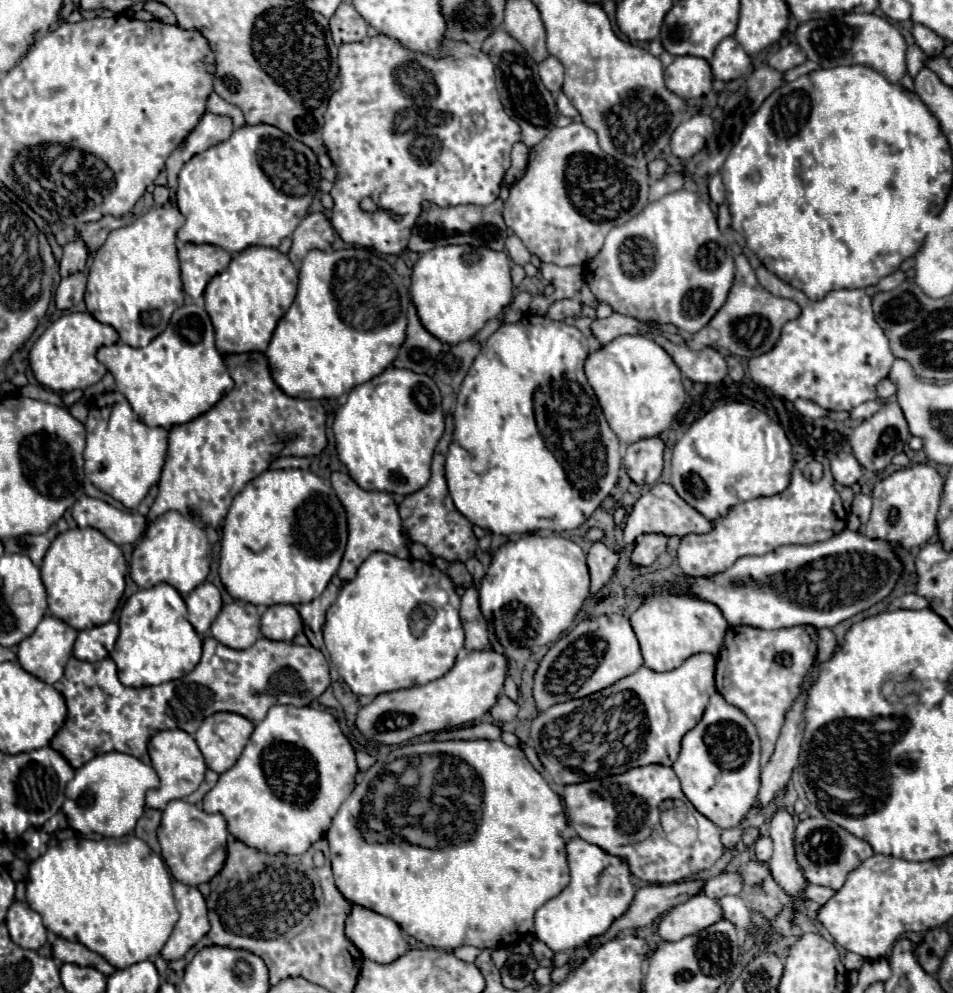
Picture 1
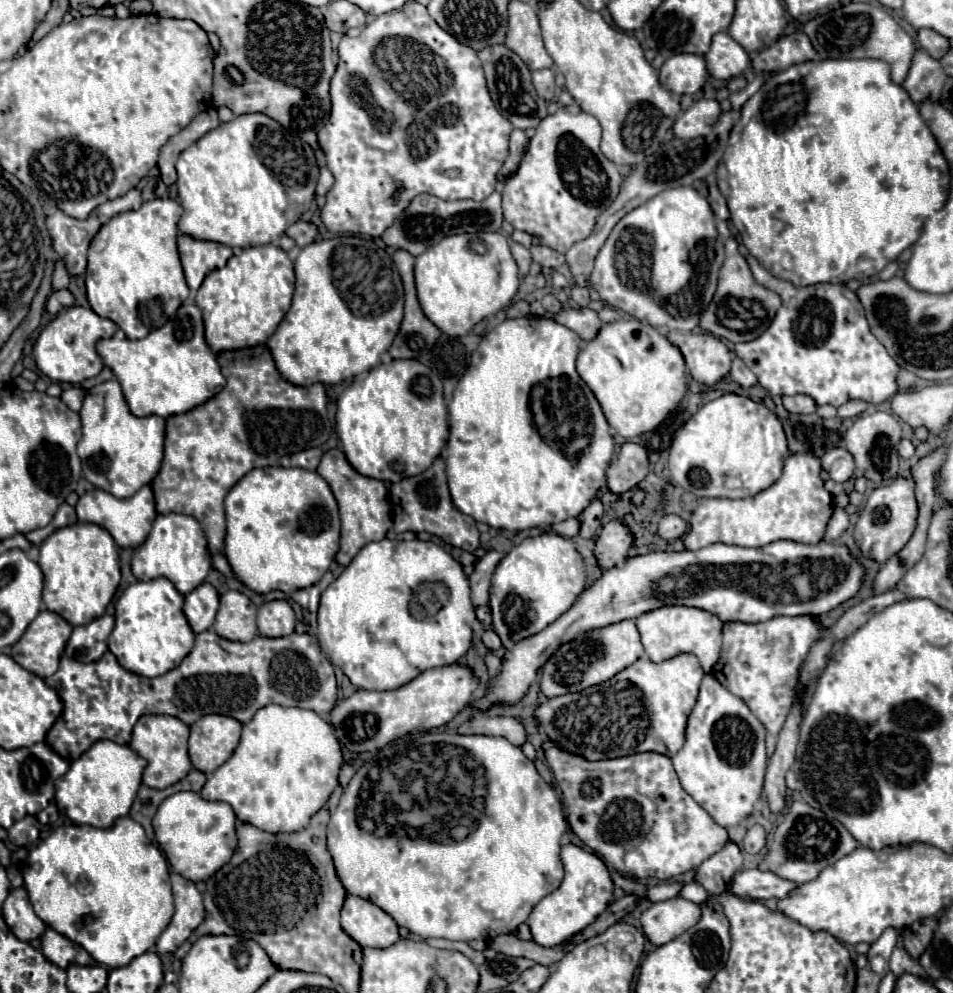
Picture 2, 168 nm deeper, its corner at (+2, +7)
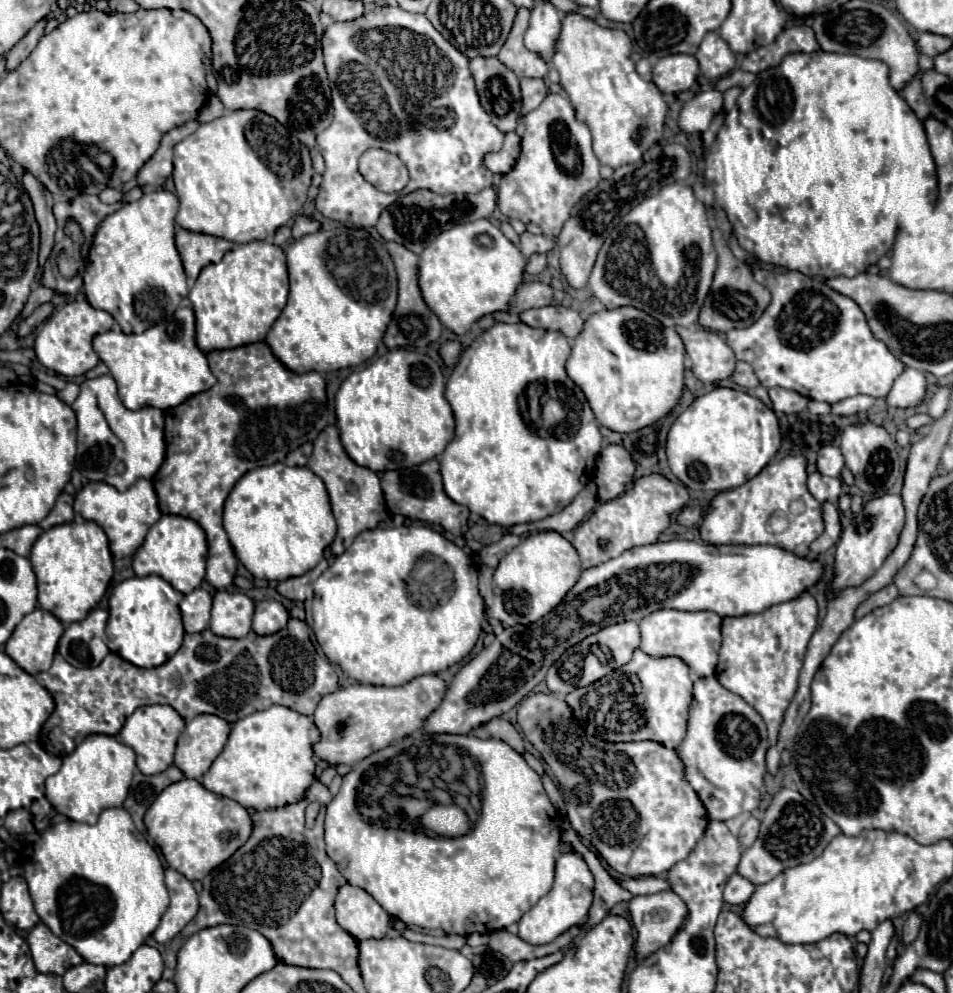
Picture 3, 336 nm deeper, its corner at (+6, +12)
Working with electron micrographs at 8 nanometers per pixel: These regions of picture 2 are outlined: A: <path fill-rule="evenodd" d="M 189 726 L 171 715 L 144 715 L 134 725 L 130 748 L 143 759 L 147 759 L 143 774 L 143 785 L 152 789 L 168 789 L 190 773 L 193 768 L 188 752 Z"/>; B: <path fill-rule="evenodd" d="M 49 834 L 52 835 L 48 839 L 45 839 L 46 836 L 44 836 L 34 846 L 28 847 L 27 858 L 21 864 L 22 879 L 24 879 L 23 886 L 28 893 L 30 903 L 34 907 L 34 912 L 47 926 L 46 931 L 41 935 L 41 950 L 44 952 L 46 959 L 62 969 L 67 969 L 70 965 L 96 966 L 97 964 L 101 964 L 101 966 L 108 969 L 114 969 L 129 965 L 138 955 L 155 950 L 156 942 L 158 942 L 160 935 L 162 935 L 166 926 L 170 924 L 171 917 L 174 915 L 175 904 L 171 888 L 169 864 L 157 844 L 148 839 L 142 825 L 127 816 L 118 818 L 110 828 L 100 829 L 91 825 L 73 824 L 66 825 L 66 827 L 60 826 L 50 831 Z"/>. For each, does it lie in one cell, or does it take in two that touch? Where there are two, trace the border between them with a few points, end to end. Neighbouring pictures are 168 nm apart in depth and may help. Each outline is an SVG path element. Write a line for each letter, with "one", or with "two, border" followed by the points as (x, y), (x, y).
A: one
B: two, border (47, 927), (49, 926), (77, 942), (97, 963)

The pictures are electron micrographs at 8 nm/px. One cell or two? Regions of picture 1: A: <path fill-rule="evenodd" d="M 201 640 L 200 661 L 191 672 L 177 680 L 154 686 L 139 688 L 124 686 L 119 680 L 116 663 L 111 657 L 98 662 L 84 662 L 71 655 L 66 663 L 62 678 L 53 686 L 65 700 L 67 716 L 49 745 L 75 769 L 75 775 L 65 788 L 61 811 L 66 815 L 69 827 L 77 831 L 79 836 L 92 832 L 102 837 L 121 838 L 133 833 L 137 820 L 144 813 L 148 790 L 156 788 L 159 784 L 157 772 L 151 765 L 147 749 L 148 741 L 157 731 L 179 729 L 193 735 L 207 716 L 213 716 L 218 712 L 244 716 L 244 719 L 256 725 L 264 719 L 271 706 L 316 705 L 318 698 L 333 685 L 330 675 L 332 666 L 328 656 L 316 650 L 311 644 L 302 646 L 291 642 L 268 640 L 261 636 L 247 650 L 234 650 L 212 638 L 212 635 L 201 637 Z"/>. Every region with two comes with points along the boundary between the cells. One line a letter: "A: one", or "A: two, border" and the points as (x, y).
A: two, border (150, 765), (133, 755), (113, 750), (96, 754), (86, 763), (75, 769)

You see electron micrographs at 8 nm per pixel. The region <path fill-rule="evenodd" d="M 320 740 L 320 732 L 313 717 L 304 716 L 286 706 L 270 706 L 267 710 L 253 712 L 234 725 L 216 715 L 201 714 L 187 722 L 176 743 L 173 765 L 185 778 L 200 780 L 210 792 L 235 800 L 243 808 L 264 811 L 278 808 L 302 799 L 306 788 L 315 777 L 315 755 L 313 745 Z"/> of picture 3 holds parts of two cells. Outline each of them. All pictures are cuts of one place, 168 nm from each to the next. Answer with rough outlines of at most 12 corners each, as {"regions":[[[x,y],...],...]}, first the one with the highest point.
{"regions":[[[270,706],[231,725],[200,781],[251,811],[316,778],[313,717]],[[196,716],[180,733],[173,765],[200,780],[231,724]]]}

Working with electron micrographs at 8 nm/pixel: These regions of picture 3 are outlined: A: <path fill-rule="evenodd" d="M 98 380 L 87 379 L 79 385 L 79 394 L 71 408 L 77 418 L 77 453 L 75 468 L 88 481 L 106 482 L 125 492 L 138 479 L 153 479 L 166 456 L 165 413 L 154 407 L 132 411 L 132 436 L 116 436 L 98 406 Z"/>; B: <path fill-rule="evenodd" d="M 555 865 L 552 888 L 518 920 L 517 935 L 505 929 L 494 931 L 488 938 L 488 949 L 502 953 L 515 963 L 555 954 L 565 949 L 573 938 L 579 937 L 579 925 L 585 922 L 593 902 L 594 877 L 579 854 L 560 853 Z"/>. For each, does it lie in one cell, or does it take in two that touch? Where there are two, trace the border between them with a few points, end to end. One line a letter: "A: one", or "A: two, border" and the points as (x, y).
A: one
B: two, border (578, 926), (573, 925), (548, 943), (542, 944), (529, 943), (516, 935)

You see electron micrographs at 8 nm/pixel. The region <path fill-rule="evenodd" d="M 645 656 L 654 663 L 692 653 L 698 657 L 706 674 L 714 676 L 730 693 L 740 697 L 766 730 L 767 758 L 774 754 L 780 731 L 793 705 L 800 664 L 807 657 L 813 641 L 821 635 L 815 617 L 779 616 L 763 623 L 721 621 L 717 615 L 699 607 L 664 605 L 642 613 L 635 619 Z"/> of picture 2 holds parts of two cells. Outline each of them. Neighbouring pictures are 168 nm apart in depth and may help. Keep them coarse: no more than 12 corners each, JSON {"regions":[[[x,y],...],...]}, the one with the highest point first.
{"regions":[[[664,605],[635,623],[654,663],[692,653],[711,674],[724,622]],[[818,619],[723,625],[711,675],[765,727],[767,758]]]}

